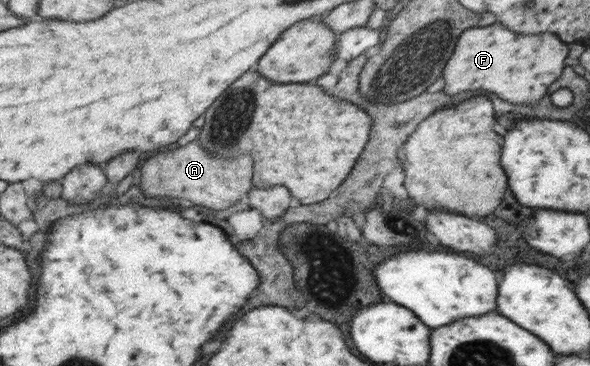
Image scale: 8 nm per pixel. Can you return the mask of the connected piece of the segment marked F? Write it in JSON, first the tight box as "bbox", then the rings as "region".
{"bbox":[441,25,568,105],"region":[[[496,25],[474,27],[461,33],[456,41],[441,76],[446,95],[458,93],[494,93],[500,99],[514,105],[538,105],[548,87],[560,77],[564,59],[568,55],[568,44],[564,45],[557,34],[546,32],[536,35],[518,35],[508,26]]]}

